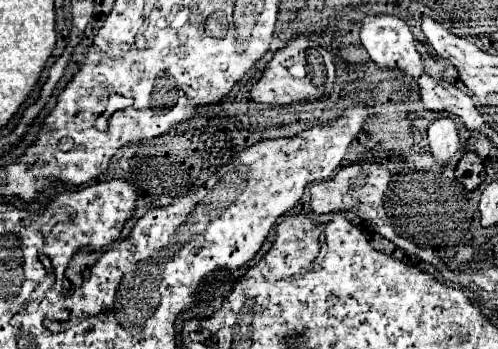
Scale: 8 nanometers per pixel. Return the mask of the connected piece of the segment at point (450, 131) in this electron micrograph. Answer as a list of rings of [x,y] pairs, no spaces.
[[[438,118],[428,128],[430,152],[438,166],[446,166],[458,152],[458,132],[450,118]]]

